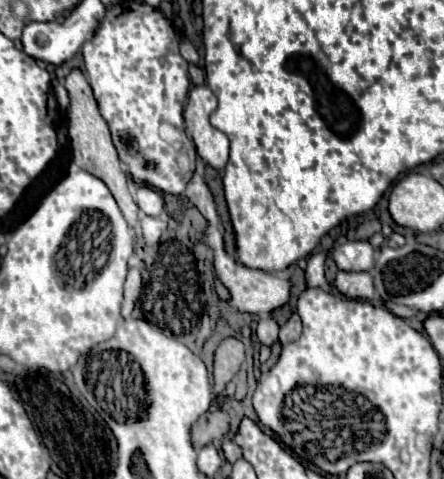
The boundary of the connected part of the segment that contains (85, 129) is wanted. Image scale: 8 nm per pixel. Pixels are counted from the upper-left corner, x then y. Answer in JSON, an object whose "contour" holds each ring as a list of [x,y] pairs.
{"contour":[[[72,68],[70,74],[64,78],[64,88],[68,90],[68,98],[70,98],[70,106],[68,106],[66,116],[68,116],[68,134],[70,134],[70,140],[72,140],[72,152],[74,152],[76,166],[80,166],[82,170],[100,178],[108,186],[108,190],[112,192],[112,196],[118,202],[124,218],[132,226],[136,226],[138,206],[136,206],[136,202],[130,194],[130,178],[120,170],[120,160],[118,160],[116,148],[112,144],[108,124],[104,122],[104,118],[98,112],[98,104],[92,96],[92,88],[88,86],[84,72],[80,68]]]}

